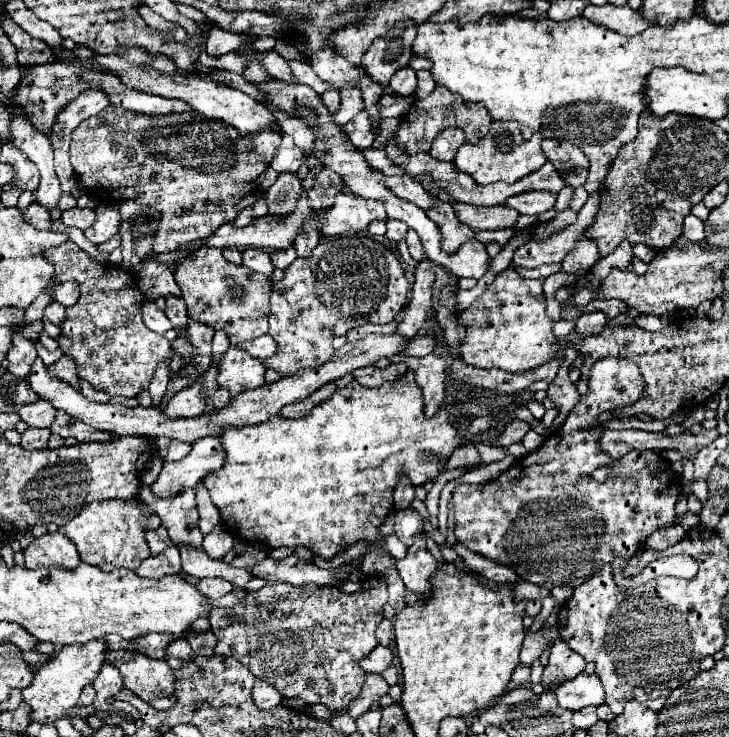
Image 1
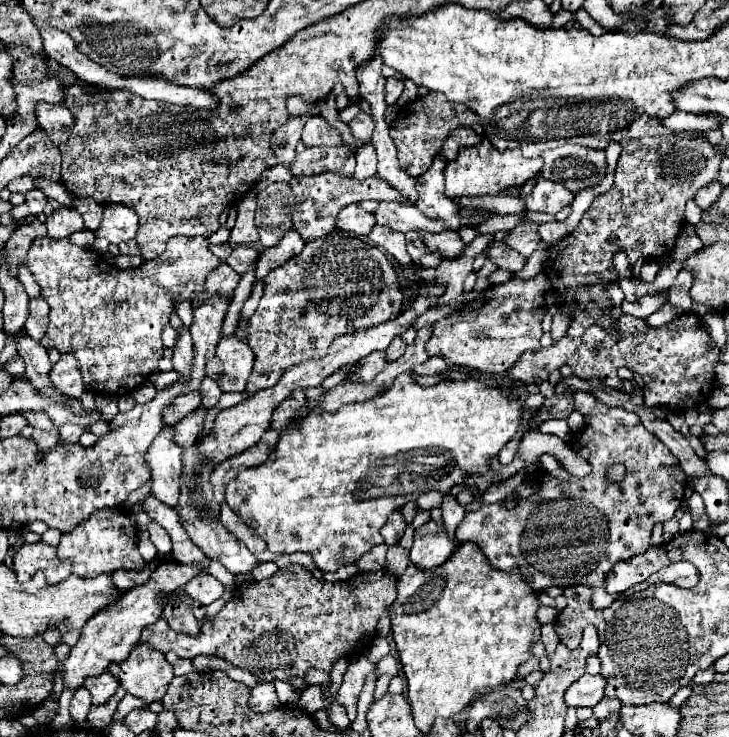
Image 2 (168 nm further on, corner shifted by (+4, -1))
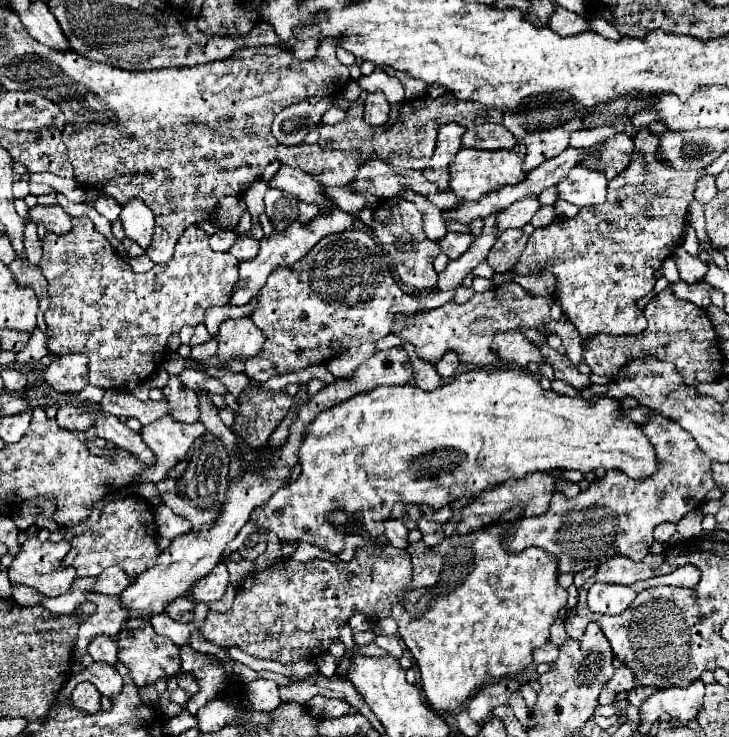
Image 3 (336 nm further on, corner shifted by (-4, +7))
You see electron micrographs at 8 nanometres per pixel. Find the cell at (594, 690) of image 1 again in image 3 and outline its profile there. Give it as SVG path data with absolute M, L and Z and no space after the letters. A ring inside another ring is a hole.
M620 667L616 669L614 677L606 683L606 689L612 689L616 693L622 693L622 691L632 691L636 689L638 683L636 683L636 675L632 673L630 667Z

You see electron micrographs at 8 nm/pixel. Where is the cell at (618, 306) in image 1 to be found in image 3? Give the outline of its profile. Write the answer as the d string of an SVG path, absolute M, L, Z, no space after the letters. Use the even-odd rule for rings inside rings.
M678 281L678 283L672 283L670 287L672 287L672 291L674 291L676 297L682 297L682 299L686 299L686 301L692 301L692 303L698 305L698 307L704 307L704 309L706 309L706 307L712 305L712 303L710 303L712 285L708 285L708 283L688 285L688 283L684 283L684 281Z

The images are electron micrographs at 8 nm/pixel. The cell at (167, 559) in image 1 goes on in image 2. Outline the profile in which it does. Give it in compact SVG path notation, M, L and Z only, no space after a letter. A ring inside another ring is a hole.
M160 557L150 561L146 565L146 569L140 569L140 571L118 569L118 571L112 573L112 581L114 581L114 585L118 585L118 589L122 589L122 593L128 591L128 589L134 589L138 585L146 585L146 581L150 581L150 575L156 571L158 563L160 563Z

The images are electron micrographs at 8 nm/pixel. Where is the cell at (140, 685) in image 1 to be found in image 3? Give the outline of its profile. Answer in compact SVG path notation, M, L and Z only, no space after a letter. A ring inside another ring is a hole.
M128 619L124 621L118 637L118 659L124 663L136 681L138 687L144 687L148 683L156 683L160 677L174 677L180 671L180 655L178 645L174 645L168 637L158 635L148 619Z

